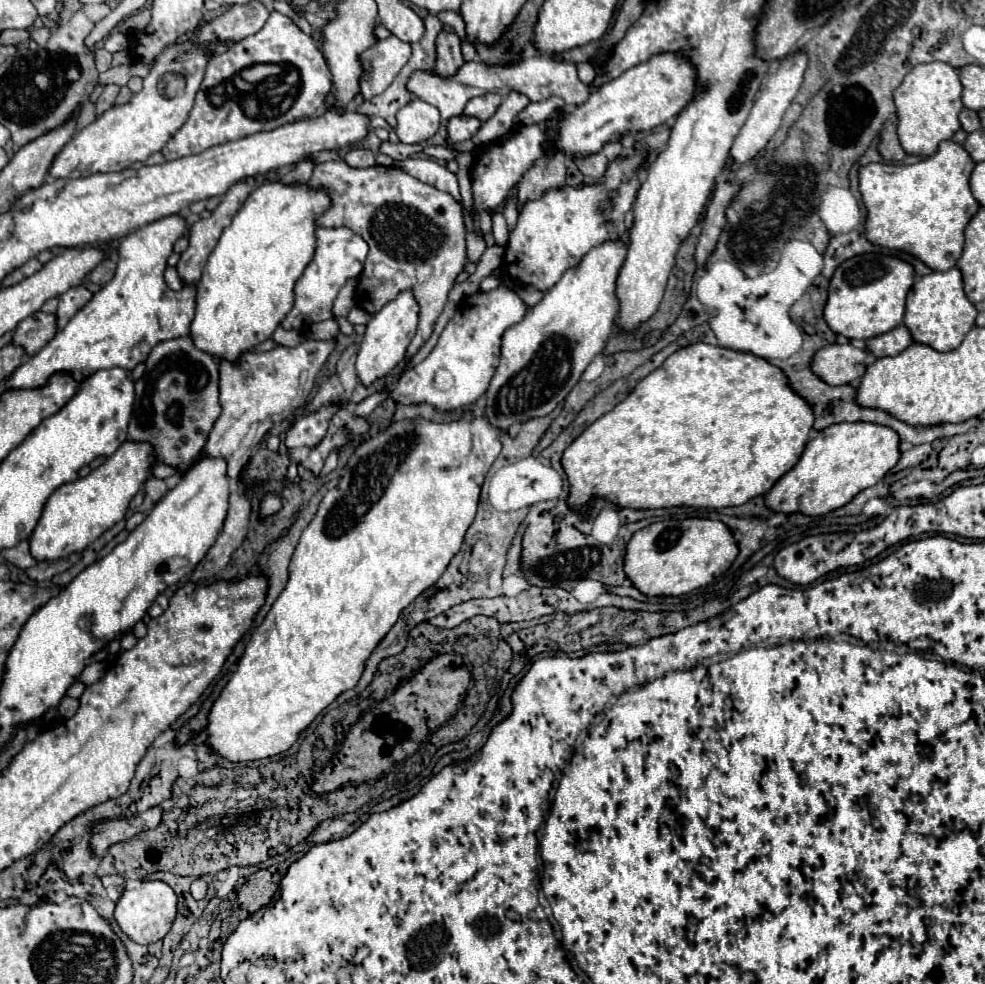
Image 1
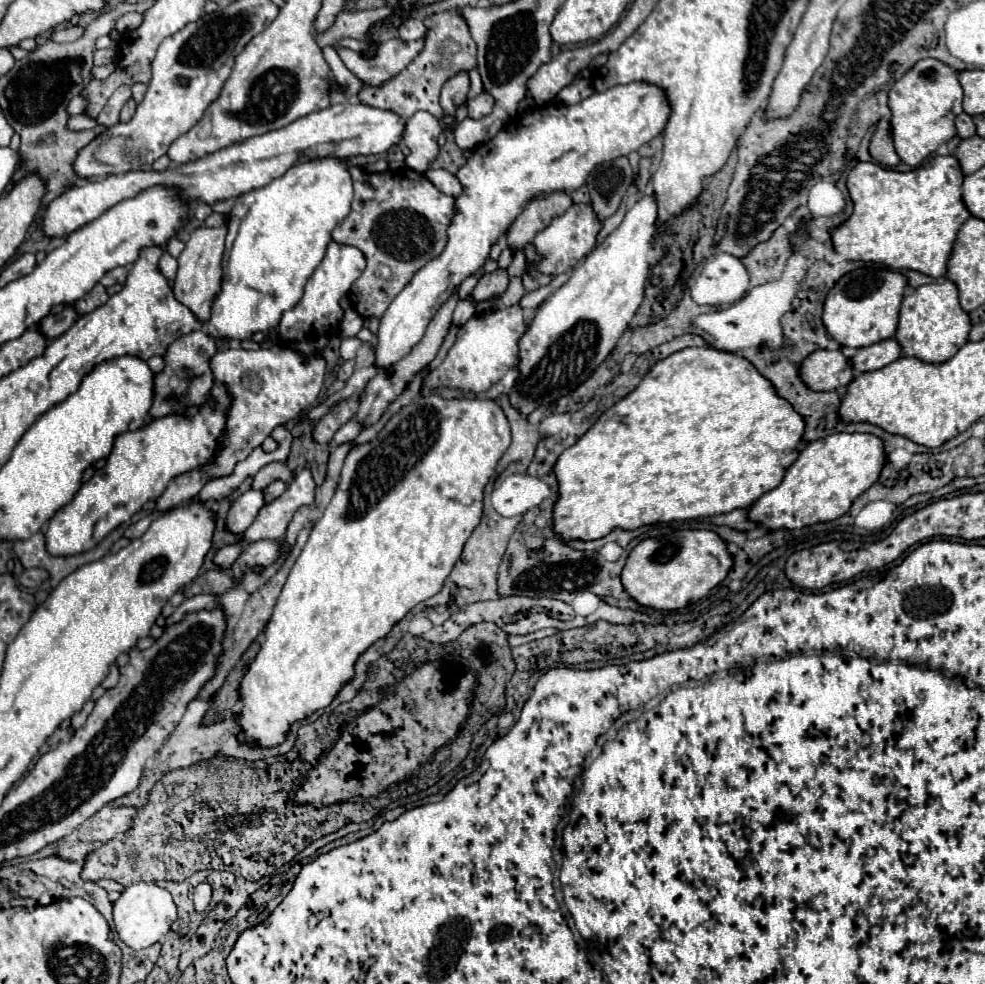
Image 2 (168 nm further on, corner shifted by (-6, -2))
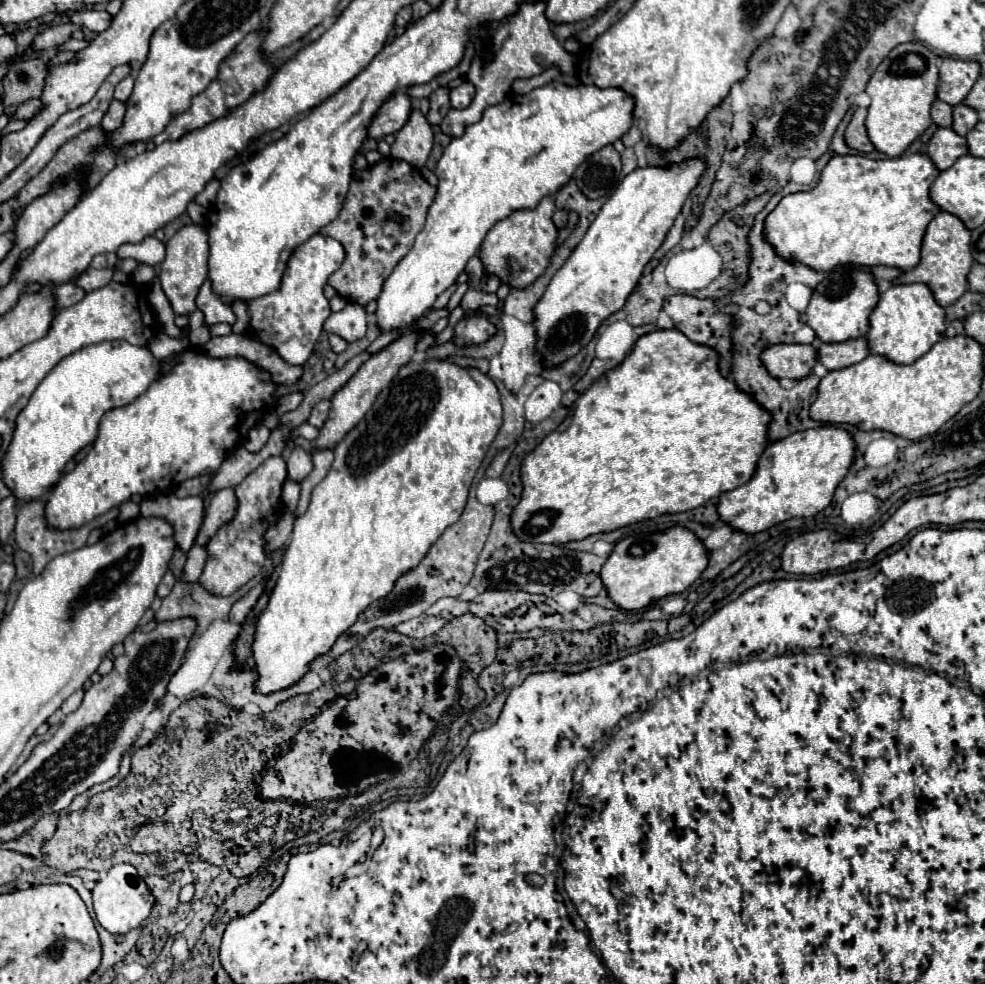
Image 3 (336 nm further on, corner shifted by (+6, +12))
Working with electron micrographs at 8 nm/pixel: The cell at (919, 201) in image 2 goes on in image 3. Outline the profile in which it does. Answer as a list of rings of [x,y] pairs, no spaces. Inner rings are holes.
[[[925,152],[905,154],[887,160],[871,160],[861,154],[833,156],[821,172],[817,188],[785,196],[765,220],[765,238],[781,258],[797,260],[815,270],[831,270],[837,264],[861,266],[895,266],[911,270],[921,260],[921,244],[929,222],[941,212],[931,200],[931,186],[939,176],[939,168]]]

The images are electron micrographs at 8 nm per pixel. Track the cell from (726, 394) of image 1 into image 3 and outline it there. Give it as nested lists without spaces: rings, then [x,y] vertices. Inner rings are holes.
[[[657,330],[653,334],[645,334],[637,340],[633,352],[613,370],[609,370],[603,378],[599,378],[589,390],[585,390],[577,402],[573,404],[569,416],[561,422],[561,426],[551,432],[533,452],[529,452],[521,462],[521,480],[523,480],[523,496],[517,504],[511,524],[513,532],[525,540],[525,542],[543,542],[543,544],[563,544],[569,540],[583,540],[591,534],[599,532],[611,532],[621,526],[641,522],[645,518],[655,518],[661,514],[675,514],[675,512],[687,512],[693,508],[703,506],[709,500],[715,500],[719,494],[735,490],[751,480],[751,476],[757,470],[759,456],[769,444],[769,438],[765,438],[769,430],[769,410],[761,410],[757,402],[753,402],[753,394],[741,394],[737,386],[733,386],[733,380],[721,376],[719,372],[719,354],[705,346],[691,342],[685,334],[679,330]]]

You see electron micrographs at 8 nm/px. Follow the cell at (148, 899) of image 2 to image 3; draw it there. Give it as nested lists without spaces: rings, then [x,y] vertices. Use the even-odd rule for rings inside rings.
[[[117,864],[111,870],[107,870],[93,888],[93,906],[97,920],[105,930],[113,934],[127,934],[129,930],[139,928],[149,918],[153,910],[153,894],[149,894],[145,880],[137,874],[135,866]]]

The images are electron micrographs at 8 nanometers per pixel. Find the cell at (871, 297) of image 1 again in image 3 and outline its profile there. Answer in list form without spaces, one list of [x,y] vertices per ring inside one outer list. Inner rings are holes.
[[[837,266],[813,290],[811,302],[805,310],[805,320],[817,332],[819,340],[823,340],[823,342],[845,342],[849,338],[861,338],[869,332],[869,316],[875,310],[877,302],[879,302],[879,288],[877,288],[873,272],[863,270],[859,266]]]

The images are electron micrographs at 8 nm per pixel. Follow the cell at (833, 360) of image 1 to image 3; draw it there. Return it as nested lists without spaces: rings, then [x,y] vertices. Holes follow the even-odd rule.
[[[777,344],[761,354],[763,364],[775,378],[807,378],[817,364],[817,348],[811,344]]]

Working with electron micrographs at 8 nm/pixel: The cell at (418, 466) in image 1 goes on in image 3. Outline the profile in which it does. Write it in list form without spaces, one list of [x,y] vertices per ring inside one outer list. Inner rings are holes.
[[[411,360],[397,372],[397,376],[391,380],[391,384],[377,396],[375,404],[365,414],[365,418],[335,446],[335,460],[331,464],[331,470],[327,472],[323,482],[313,490],[307,512],[295,520],[295,528],[293,528],[289,546],[281,558],[277,584],[275,584],[275,588],[269,596],[267,608],[259,616],[259,622],[255,628],[253,664],[255,664],[255,672],[257,672],[255,690],[259,694],[273,694],[273,692],[279,692],[279,690],[285,690],[285,688],[297,684],[309,672],[311,662],[317,656],[327,654],[333,648],[333,642],[345,630],[349,630],[349,626],[353,626],[353,622],[357,622],[357,618],[359,618],[361,610],[365,610],[365,606],[371,606],[377,598],[385,598],[385,594],[389,594],[389,590],[393,590],[393,582],[397,582],[397,578],[401,578],[401,574],[407,574],[409,570],[413,570],[413,566],[419,566],[421,558],[425,558],[425,554],[429,552],[429,546],[433,546],[433,542],[437,542],[437,538],[453,522],[457,522],[457,518],[463,514],[473,476],[477,474],[489,444],[493,442],[495,434],[499,432],[501,422],[503,420],[501,420],[500,394],[495,388],[495,384],[491,382],[491,378],[481,374],[475,368],[463,370],[463,368],[443,362],[443,360],[421,360],[421,362]]]

